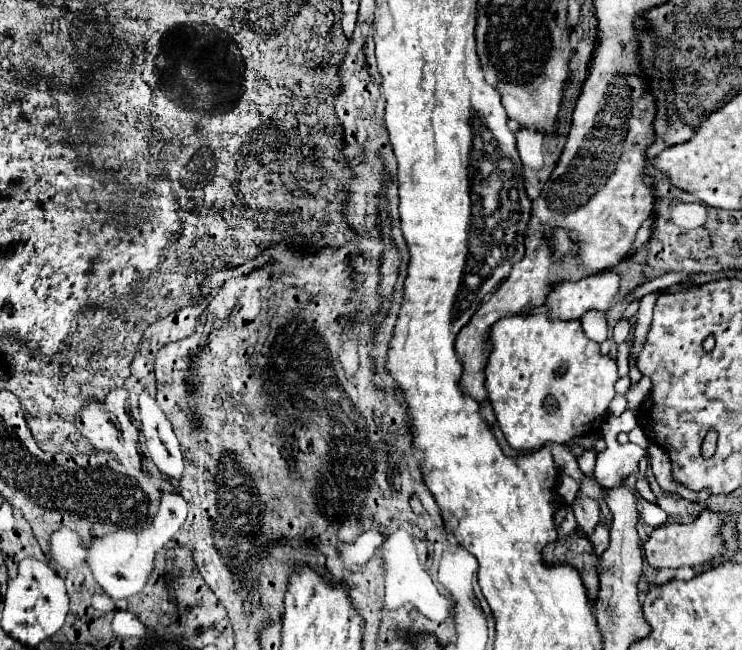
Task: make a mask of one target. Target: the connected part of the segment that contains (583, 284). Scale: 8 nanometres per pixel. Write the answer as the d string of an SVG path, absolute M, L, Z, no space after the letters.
M602 271L580 279L578 283L562 281L546 299L552 319L580 319L586 311L606 311L620 291L620 277L612 271Z

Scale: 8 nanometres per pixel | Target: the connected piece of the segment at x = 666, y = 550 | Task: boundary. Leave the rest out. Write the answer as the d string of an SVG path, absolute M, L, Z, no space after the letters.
M702 511L700 517L694 523L680 525L680 523L668 523L662 527L656 527L648 541L644 543L644 557L654 569L678 569L678 567L696 567L704 565L708 559L720 555L724 551L722 539L718 535L722 527L722 519L712 511Z

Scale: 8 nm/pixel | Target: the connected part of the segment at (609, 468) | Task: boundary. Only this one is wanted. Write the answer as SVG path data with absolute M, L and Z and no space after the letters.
M612 417L604 419L600 435L606 441L606 449L596 455L592 477L604 489L612 489L616 485L622 485L638 469L638 461L646 455L646 449L634 443L618 443L618 439L614 437Z

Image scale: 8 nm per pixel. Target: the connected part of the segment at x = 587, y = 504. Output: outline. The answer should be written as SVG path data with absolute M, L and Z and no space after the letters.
M588 497L576 499L572 504L572 508L577 525L587 535L592 534L599 519L599 504L597 501Z

